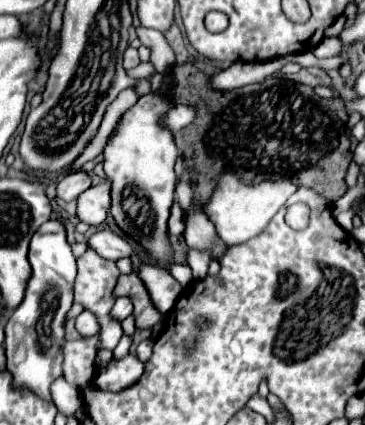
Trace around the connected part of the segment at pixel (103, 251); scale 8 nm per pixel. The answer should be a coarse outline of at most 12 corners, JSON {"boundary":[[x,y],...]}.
{"boundary":[[110,230],[92,234],[88,246],[106,260],[132,254],[132,246]]}

